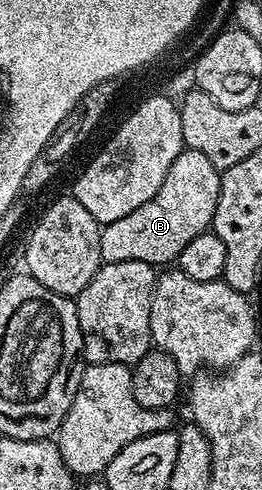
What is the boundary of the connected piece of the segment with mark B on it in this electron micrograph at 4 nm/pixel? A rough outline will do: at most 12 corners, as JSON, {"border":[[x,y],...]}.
{"border":[[184,148],[154,199],[101,228],[101,262],[171,266],[209,232],[220,174]]}

